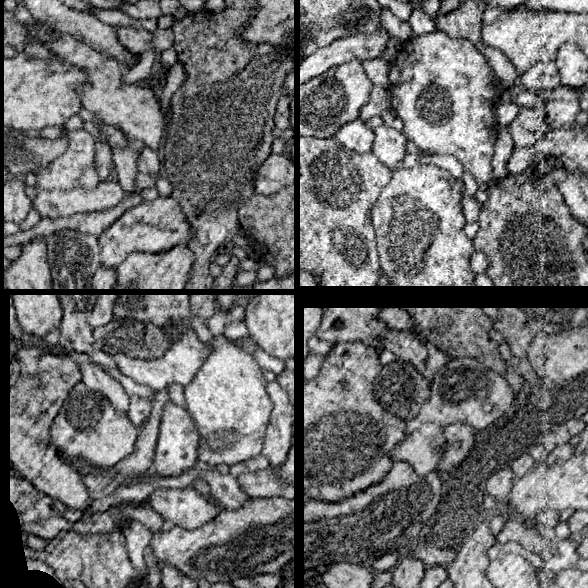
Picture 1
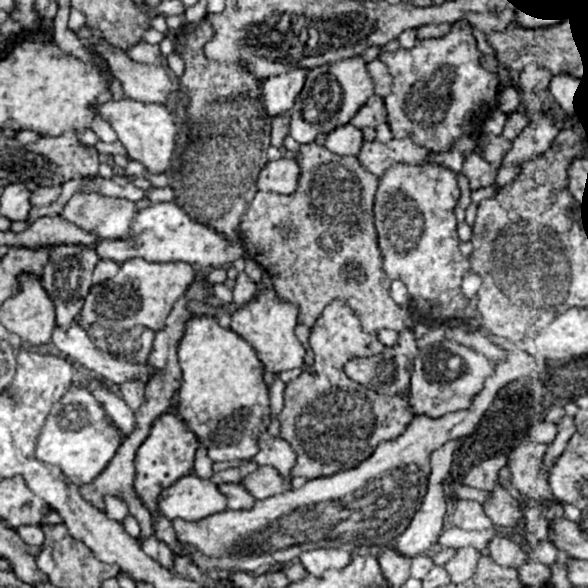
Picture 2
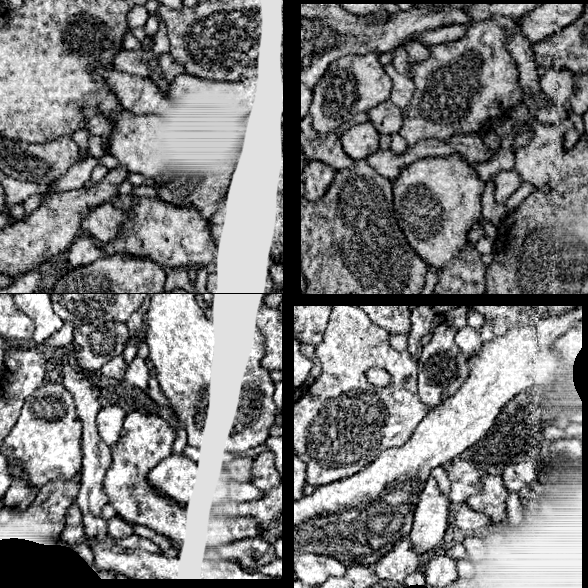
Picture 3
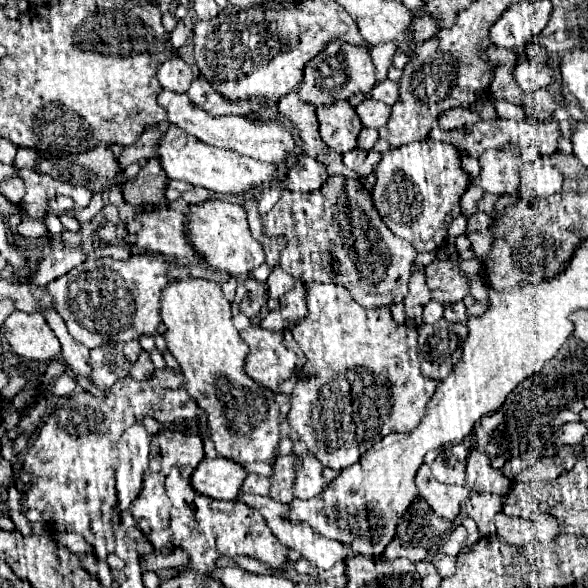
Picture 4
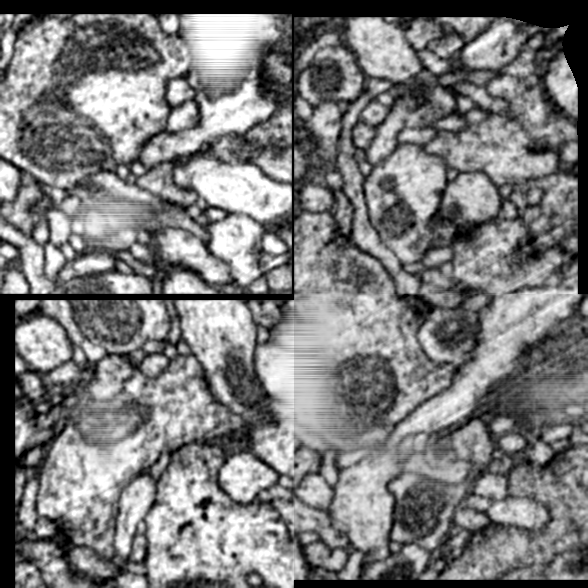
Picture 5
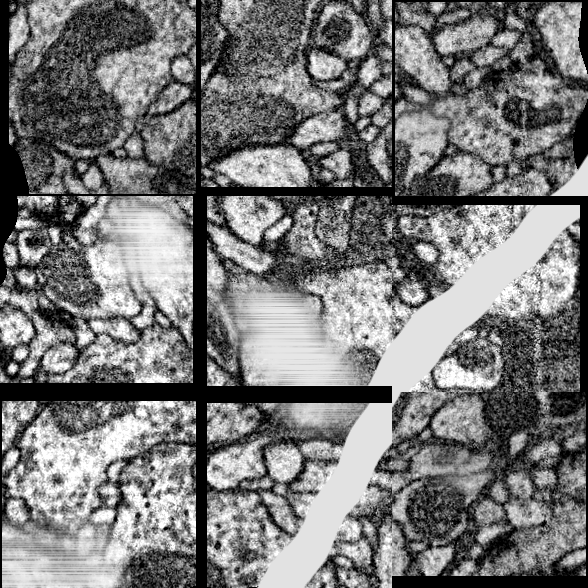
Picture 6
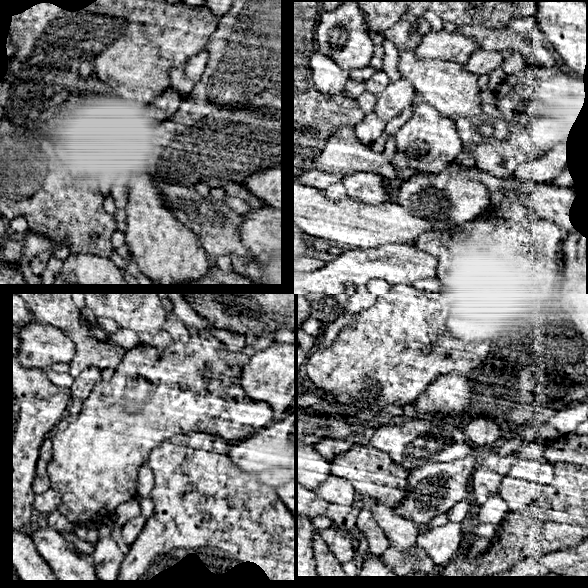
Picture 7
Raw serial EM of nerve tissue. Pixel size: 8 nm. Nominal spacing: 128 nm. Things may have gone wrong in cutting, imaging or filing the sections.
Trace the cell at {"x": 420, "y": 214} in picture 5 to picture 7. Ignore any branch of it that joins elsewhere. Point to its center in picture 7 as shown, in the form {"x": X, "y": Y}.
{"x": 430, "y": 142}

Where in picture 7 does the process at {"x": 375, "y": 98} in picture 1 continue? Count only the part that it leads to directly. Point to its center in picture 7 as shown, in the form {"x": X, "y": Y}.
{"x": 371, "y": 128}

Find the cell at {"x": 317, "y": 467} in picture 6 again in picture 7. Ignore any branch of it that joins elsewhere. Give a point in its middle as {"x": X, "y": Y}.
{"x": 371, "y": 472}

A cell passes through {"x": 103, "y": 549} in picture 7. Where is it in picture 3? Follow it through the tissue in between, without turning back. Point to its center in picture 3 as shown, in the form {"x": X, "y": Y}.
{"x": 110, "y": 417}

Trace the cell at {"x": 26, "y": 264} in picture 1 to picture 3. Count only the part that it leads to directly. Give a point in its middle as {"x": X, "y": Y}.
{"x": 10, "y": 323}

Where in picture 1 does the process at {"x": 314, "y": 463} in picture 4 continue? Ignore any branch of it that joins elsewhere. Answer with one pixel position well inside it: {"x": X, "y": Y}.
{"x": 278, "y": 435}

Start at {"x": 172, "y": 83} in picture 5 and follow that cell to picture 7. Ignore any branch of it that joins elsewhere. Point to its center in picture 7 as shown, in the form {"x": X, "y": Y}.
{"x": 177, "y": 78}

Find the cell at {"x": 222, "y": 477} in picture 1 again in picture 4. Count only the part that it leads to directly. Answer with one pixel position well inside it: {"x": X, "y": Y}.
{"x": 322, "y": 553}

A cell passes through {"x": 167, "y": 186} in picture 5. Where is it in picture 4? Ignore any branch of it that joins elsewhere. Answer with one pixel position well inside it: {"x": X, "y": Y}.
{"x": 146, "y": 190}

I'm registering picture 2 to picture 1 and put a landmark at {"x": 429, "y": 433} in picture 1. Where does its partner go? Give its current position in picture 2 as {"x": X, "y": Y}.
{"x": 419, "y": 420}

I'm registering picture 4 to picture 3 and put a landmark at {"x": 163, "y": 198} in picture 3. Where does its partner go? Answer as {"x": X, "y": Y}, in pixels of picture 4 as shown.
{"x": 196, "y": 201}

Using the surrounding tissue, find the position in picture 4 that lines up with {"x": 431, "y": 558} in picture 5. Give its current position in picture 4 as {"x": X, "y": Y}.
{"x": 431, "y": 567}

